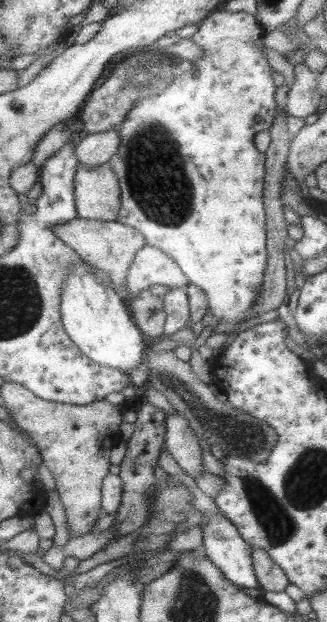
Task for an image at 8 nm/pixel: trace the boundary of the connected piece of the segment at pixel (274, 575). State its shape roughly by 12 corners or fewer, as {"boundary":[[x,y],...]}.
{"boundary":[[253,547],[253,568],[262,591],[280,593],[290,585],[285,571]]}

